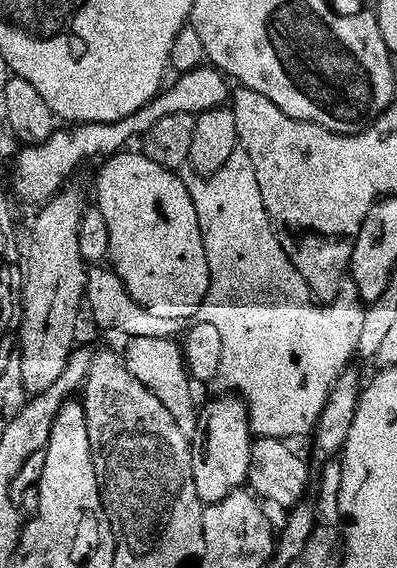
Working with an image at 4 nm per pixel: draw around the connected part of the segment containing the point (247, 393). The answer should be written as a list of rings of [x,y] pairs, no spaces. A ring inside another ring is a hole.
[[[236,150],[229,162],[213,175],[191,174],[186,181],[193,206],[197,206],[197,222],[201,222],[211,275],[205,320],[221,330],[221,342],[225,342],[223,372],[231,387],[228,389],[237,390],[247,403],[251,431],[256,437],[288,442],[294,441],[294,436],[310,437],[318,427],[336,382],[350,367],[349,362],[358,351],[366,305],[351,282],[344,283],[332,304],[320,304],[311,295],[305,278],[283,249],[283,241],[271,223],[247,152]]]

